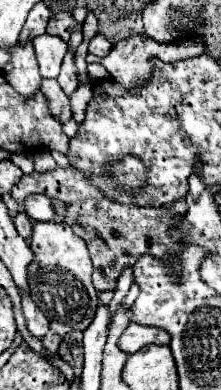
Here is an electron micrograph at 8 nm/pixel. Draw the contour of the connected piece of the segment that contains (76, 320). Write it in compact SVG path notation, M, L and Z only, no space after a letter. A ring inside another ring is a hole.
M35 222L31 236L35 254L29 266L29 294L49 318L51 328L65 336L71 330L85 330L97 310L97 290L91 284L91 258L83 238L75 236L71 226L59 222Z

